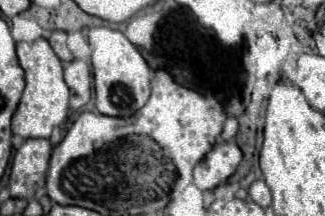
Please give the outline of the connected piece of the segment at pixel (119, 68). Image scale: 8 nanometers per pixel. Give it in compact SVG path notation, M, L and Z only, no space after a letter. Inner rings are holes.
M91 28L89 44L93 50L91 68L93 68L93 86L95 86L95 106L101 114L113 118L129 118L149 100L153 72L147 66L141 52L121 34L111 28Z

